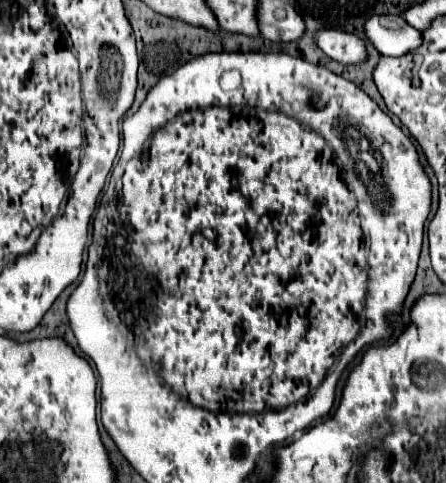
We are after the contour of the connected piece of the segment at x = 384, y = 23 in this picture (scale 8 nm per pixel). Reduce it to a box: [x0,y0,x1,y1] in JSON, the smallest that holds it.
[365,16,423,56]

